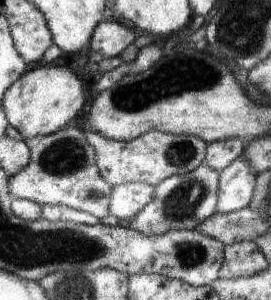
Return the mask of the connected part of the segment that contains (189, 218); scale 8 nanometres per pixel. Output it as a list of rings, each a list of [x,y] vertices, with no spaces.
[[[203,163],[189,173],[167,178],[156,187],[154,200],[151,200],[142,212],[130,219],[129,226],[150,236],[177,230],[192,230],[217,212],[219,182],[220,174]]]

